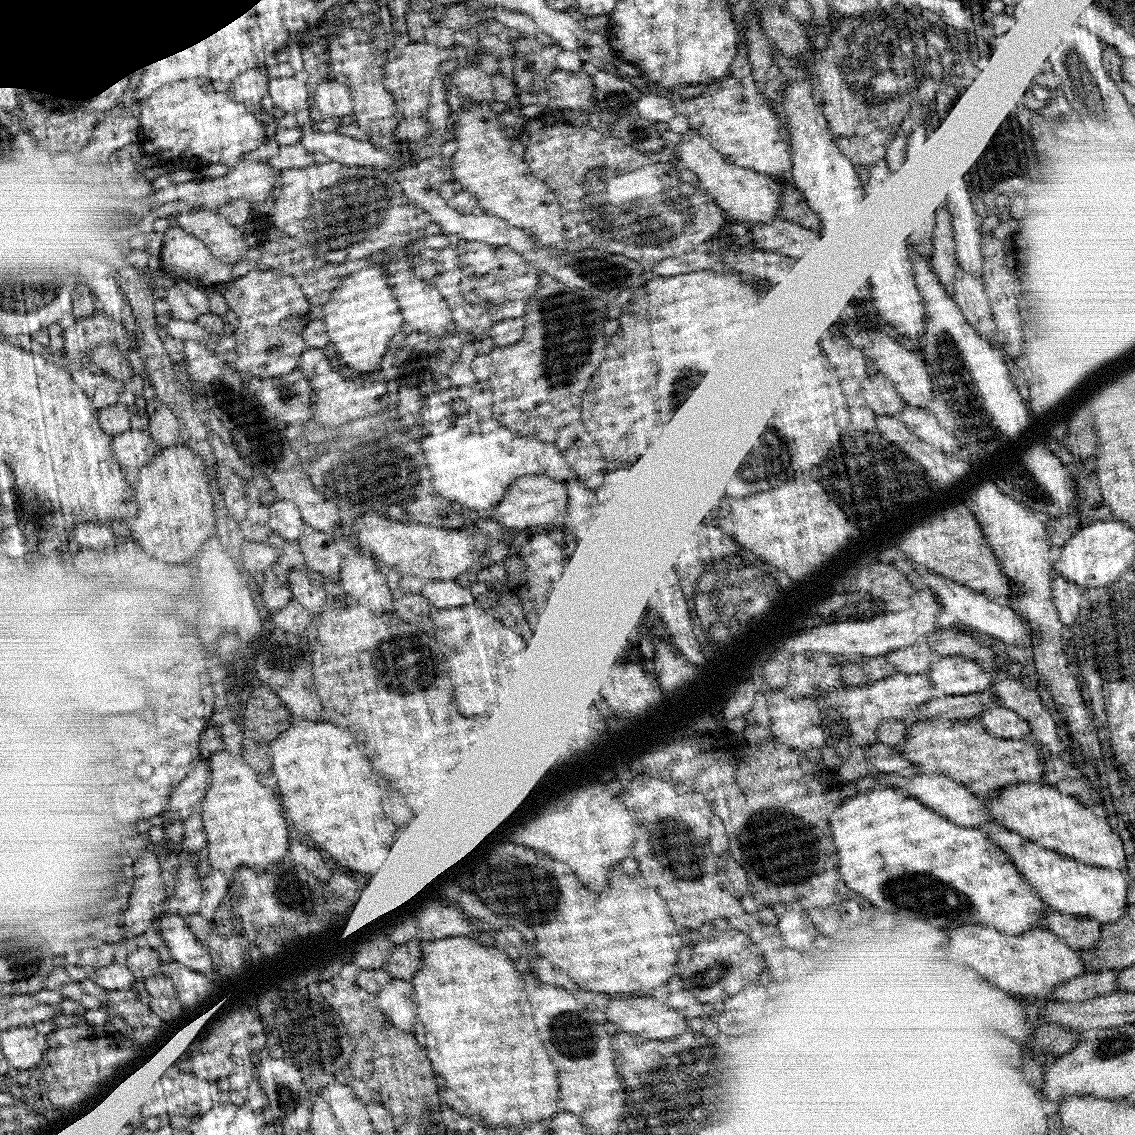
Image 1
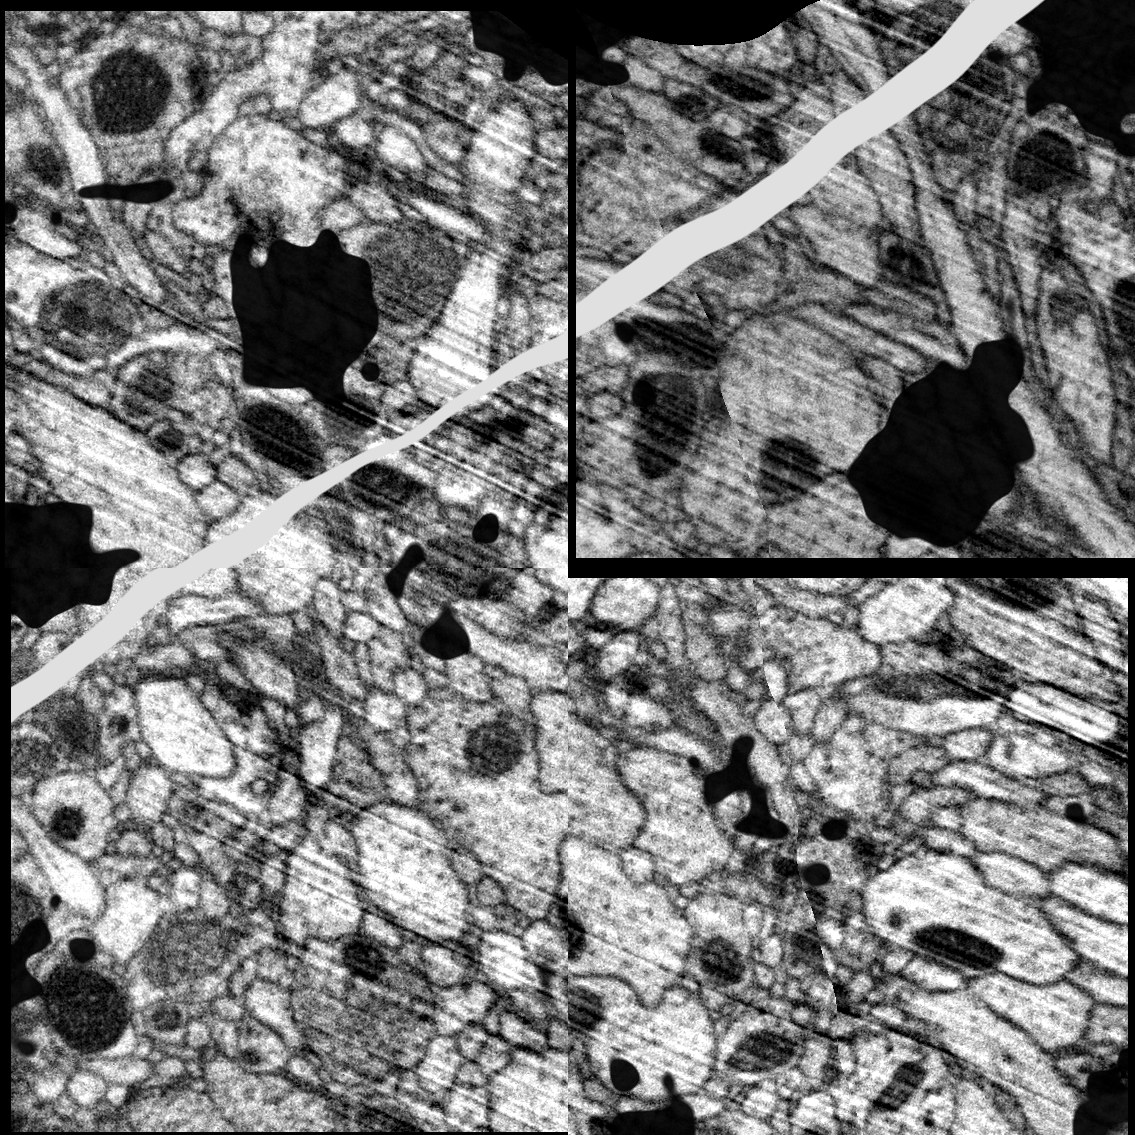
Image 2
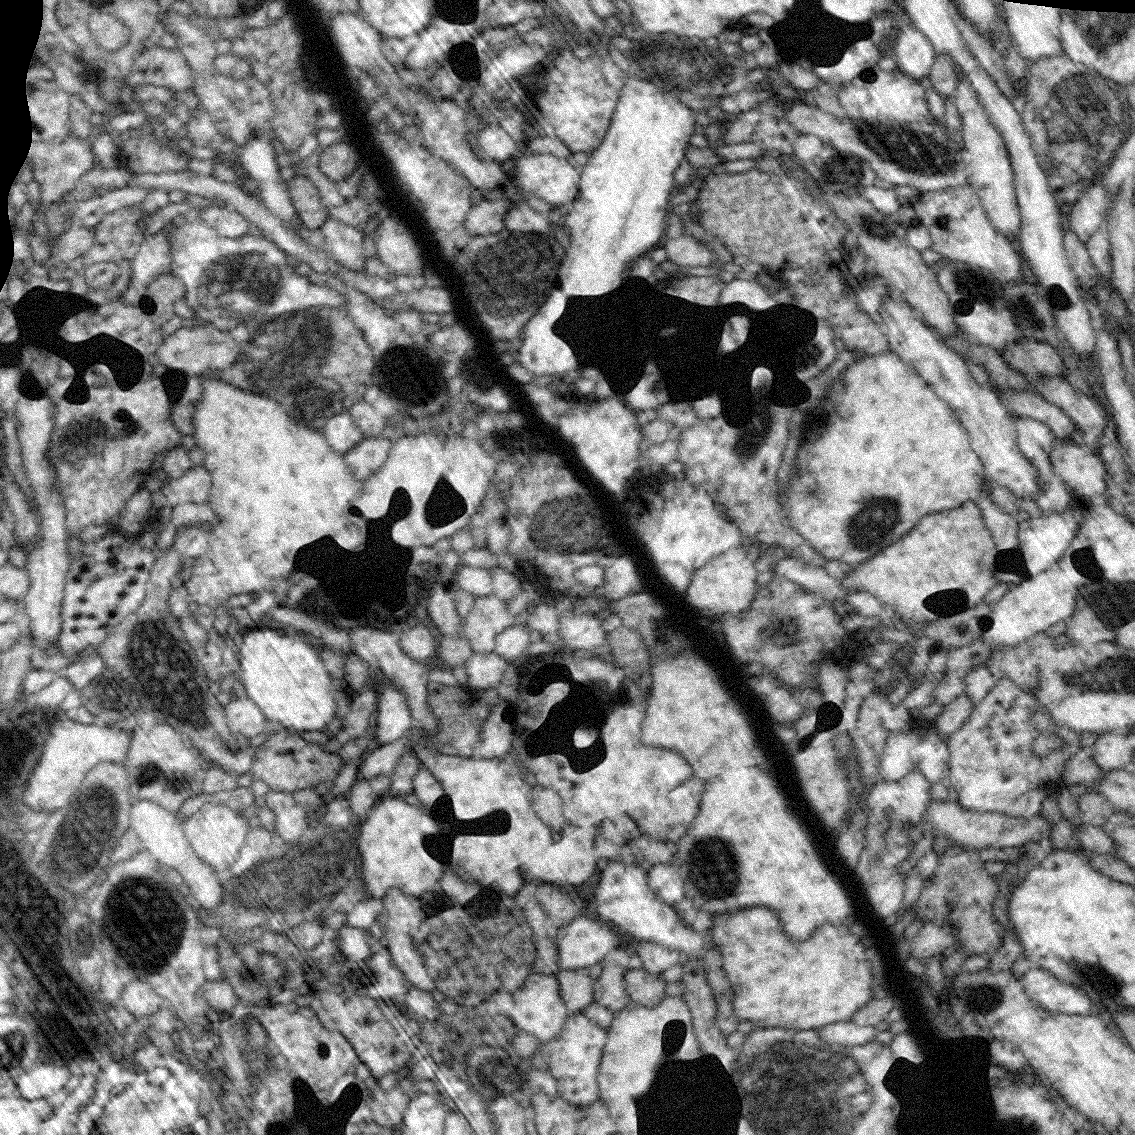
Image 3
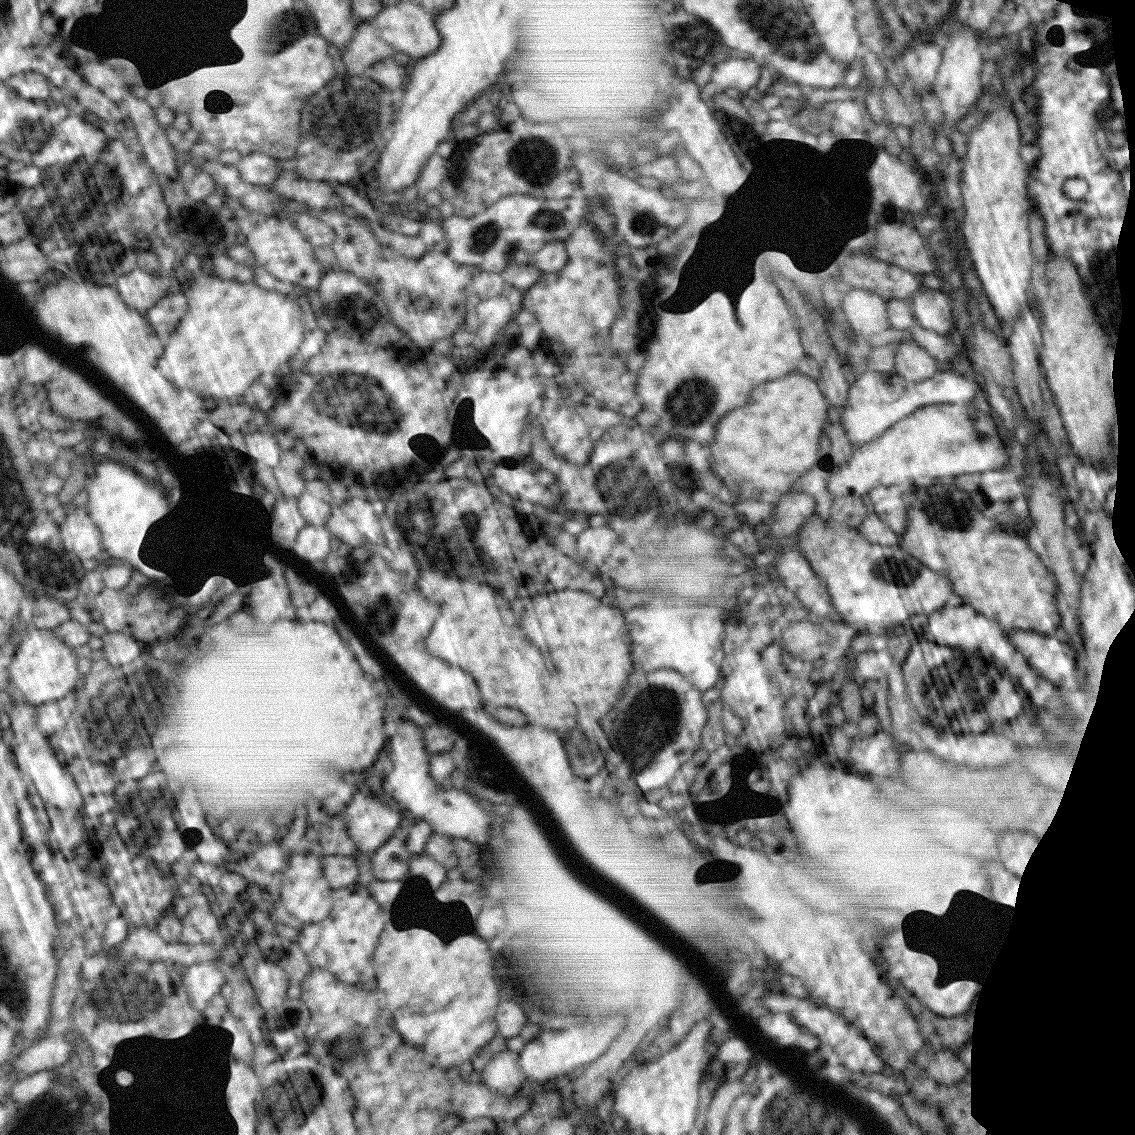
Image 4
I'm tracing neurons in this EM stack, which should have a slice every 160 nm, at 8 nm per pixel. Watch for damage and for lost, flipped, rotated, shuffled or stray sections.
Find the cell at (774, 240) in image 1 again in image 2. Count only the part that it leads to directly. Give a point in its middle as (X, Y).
(895, 297)

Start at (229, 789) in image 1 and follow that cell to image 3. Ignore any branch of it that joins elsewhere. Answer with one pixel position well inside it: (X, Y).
(400, 848)

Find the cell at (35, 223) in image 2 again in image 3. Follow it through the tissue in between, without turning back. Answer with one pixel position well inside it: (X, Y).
(229, 224)

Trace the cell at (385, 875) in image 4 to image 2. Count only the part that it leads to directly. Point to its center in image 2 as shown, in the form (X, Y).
(495, 1057)

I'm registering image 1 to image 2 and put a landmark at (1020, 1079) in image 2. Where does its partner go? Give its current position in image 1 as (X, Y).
(1030, 1044)

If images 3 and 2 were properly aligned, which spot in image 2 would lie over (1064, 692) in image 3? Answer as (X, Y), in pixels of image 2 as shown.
(928, 695)

